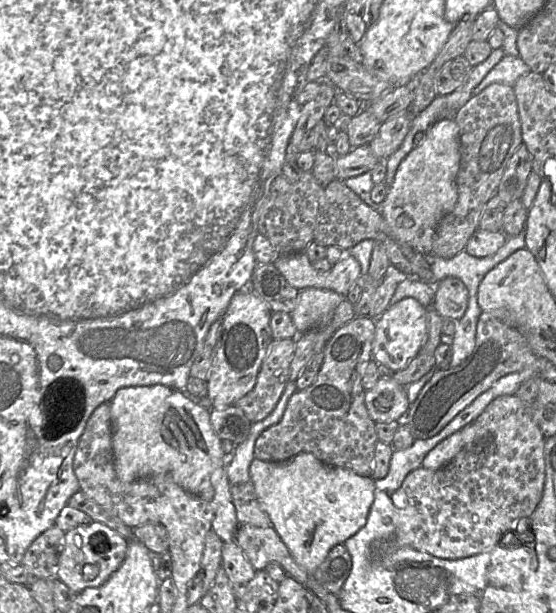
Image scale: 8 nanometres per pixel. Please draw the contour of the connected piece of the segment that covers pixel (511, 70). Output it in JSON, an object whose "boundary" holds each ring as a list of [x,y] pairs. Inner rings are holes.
{"boundary":[[[507,53],[501,61],[474,88],[474,95],[479,94],[493,83],[503,83],[514,87],[517,80],[531,71],[521,56]]]}

